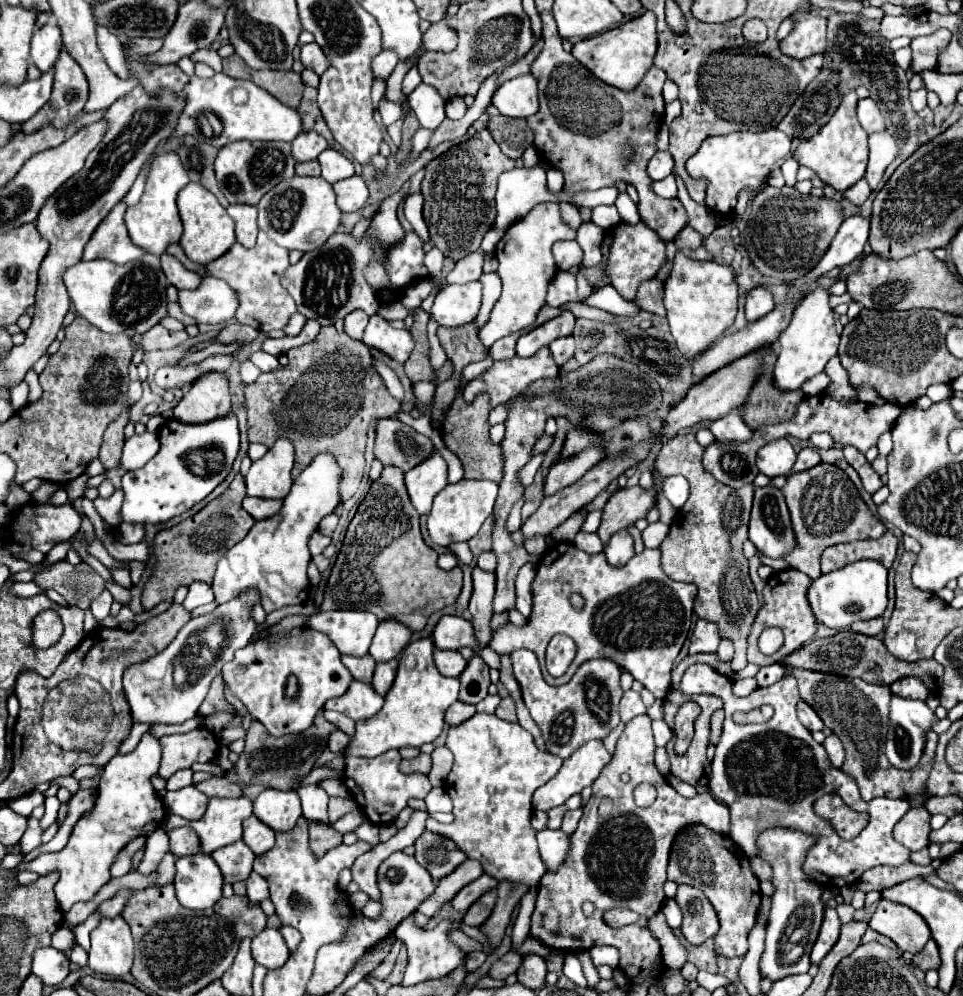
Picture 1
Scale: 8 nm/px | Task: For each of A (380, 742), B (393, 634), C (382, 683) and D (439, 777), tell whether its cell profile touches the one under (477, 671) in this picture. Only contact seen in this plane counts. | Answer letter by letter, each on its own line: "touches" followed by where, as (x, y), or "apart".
A: touches (459, 688)
B: apart
C: apart
D: apart

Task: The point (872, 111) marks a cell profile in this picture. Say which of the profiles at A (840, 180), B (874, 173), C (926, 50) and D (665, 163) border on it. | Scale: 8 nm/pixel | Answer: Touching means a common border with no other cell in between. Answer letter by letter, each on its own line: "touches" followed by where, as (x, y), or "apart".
A: touches (858, 119)
B: touches (876, 131)
C: apart
D: apart

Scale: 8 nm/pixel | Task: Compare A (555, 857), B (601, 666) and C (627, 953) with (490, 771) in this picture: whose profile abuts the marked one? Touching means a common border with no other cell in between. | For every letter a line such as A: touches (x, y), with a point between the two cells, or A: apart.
A: touches (539, 852)
B: touches (555, 755)
C: touches (542, 878)

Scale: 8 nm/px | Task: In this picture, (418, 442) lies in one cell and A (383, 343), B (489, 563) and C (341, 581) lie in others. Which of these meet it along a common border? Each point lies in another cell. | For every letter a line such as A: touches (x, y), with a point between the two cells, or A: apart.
A: apart
B: apart
C: touches (395, 467)

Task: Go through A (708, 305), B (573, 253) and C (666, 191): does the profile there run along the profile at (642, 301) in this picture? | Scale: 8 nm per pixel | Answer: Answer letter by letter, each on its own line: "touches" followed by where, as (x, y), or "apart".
A: touches (663, 299)
B: apart
C: apart

